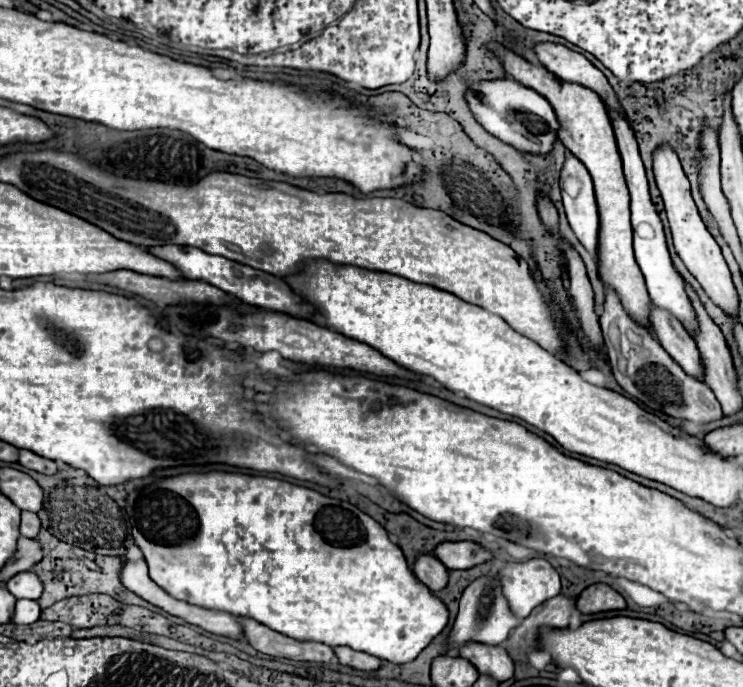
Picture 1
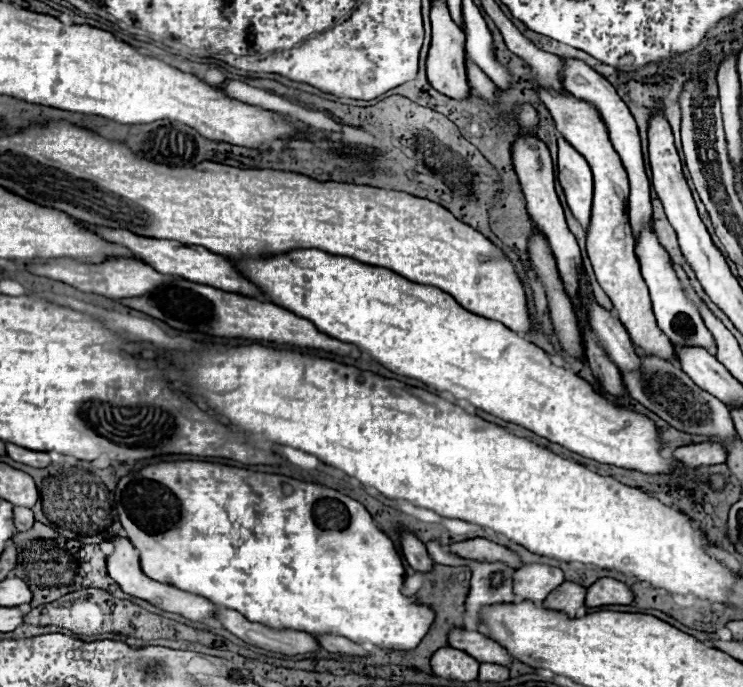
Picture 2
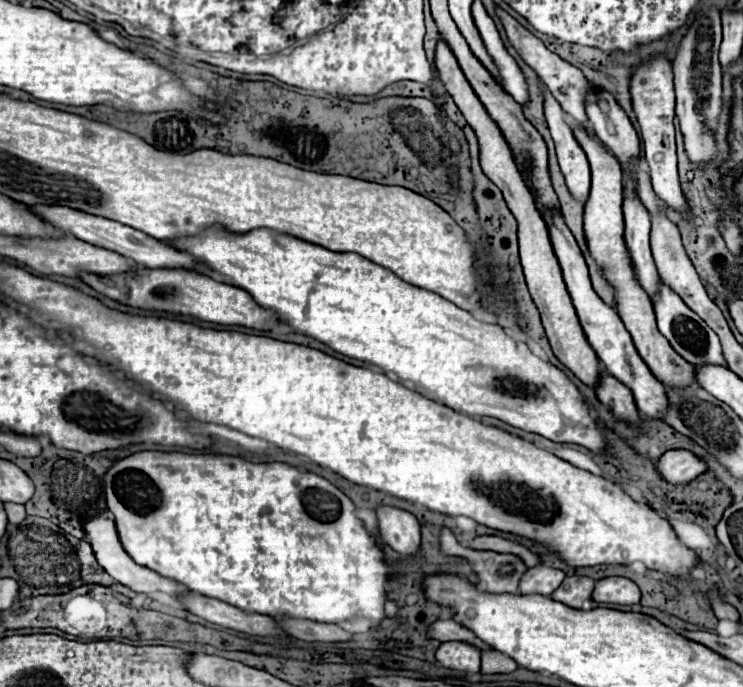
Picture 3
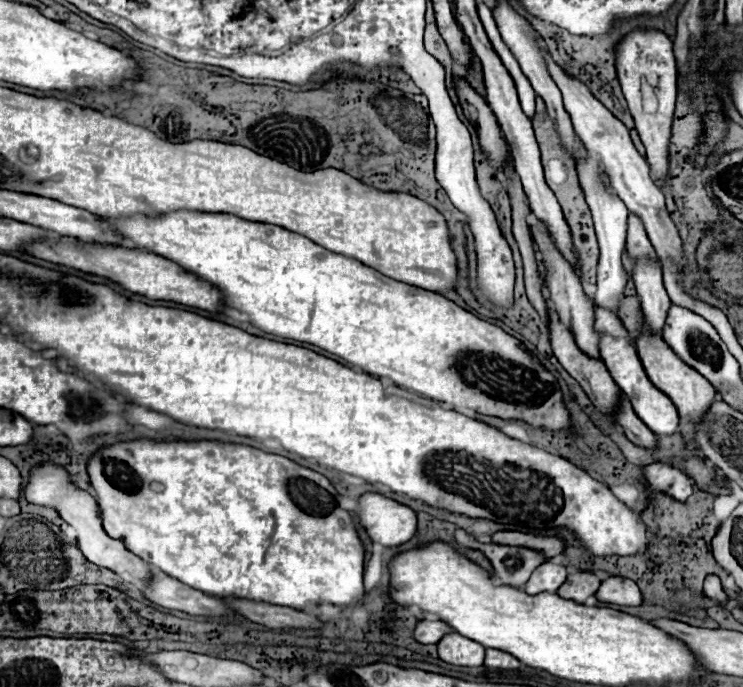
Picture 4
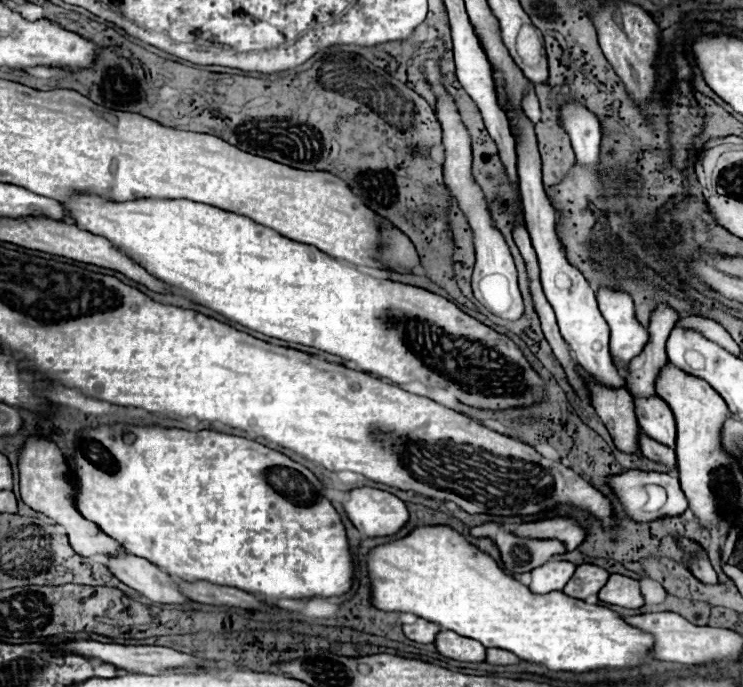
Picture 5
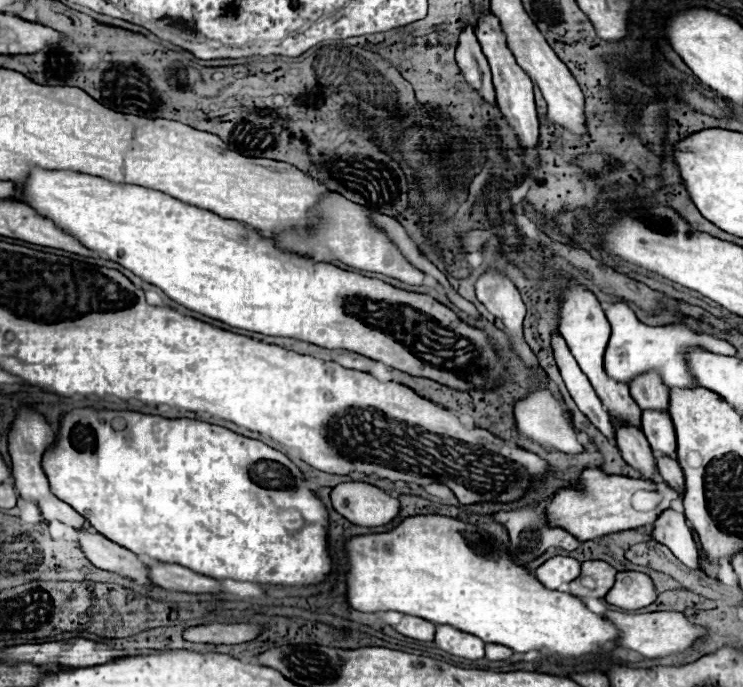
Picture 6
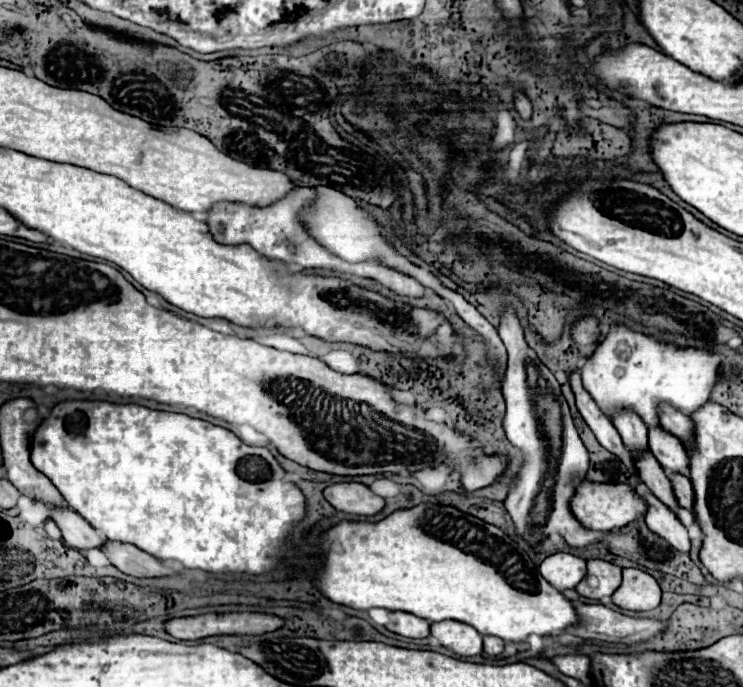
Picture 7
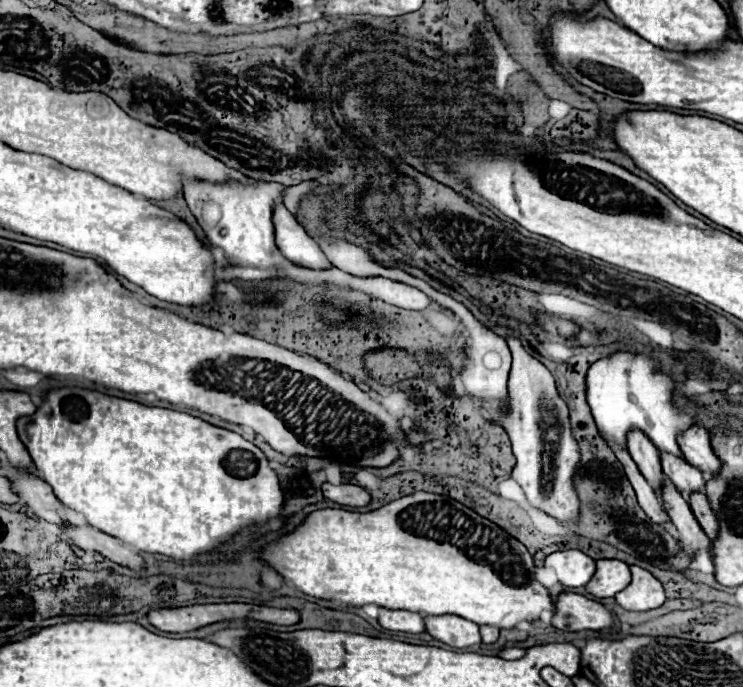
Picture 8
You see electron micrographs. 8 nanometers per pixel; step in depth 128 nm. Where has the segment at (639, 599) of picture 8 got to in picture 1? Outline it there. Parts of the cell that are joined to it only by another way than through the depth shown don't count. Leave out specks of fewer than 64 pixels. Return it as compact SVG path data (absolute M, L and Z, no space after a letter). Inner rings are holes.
M606 584L588 586L576 600L576 608L582 614L598 614L608 610L624 610L626 600Z

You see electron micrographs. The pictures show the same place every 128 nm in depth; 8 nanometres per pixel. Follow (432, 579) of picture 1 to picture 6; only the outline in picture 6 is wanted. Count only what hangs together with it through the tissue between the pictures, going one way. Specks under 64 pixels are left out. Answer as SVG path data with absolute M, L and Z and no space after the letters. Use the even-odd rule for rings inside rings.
M344 482L330 492L338 514L358 526L376 528L390 524L400 514L400 500L364 482Z

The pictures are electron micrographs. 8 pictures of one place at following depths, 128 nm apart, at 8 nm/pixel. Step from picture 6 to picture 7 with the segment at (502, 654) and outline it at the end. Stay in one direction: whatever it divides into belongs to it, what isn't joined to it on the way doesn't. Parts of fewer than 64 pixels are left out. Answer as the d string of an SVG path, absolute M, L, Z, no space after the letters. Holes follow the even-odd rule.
M484 638L484 652L490 656L504 652L504 642L500 638Z

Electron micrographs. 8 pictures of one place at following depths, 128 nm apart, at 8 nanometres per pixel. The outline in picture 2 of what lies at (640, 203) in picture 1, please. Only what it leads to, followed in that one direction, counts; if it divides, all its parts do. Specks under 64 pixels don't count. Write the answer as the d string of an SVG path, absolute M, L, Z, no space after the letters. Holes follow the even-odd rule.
M648 222L636 242L636 256L640 260L642 266L642 276L650 288L650 298L652 298L652 306L654 306L654 316L658 320L660 330L670 338L672 344L682 344L682 346L702 346L706 348L710 354L716 354L716 342L712 338L712 334L706 330L702 316L698 312L698 308L694 306L692 300L688 300L686 292L682 290L682 282L676 276L674 268L672 268L672 260L668 256L668 252L662 248L662 244L658 242L658 236L654 232L652 222Z

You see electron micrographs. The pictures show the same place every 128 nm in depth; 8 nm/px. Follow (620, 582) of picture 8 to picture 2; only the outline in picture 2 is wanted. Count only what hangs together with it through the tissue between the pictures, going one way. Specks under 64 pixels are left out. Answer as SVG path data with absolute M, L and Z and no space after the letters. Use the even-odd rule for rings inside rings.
M564 582L562 586L558 586L558 590L554 590L542 602L542 608L562 612L568 618L574 618L576 610L580 606L584 606L584 594L586 594L586 588L582 588L582 586L574 584L574 582Z

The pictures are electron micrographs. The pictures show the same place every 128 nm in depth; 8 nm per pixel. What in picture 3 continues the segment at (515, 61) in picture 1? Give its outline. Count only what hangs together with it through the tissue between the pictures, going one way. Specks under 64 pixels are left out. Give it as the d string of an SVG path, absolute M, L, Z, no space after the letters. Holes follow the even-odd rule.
M572 126L572 132L574 132L574 138L578 140L578 144L582 146L582 150L586 152L588 162L590 162L590 170L592 170L592 188L590 188L590 196L588 196L586 206L584 206L584 234L586 234L588 250L590 250L594 262L600 266L600 272L602 272L604 280L614 288L616 310L618 310L622 322L626 324L626 330L632 334L632 340L634 340L636 350L640 352L642 360L648 364L652 374L662 384L666 384L666 386L696 384L694 366L690 362L686 362L680 354L676 354L674 348L670 346L670 342L666 342L666 338L658 332L652 300L642 290L642 286L636 278L634 266L632 266L632 258L626 250L624 216L622 216L622 170L620 170L620 162L612 154L608 154L604 146L600 146L600 142L596 140L596 136L590 128Z

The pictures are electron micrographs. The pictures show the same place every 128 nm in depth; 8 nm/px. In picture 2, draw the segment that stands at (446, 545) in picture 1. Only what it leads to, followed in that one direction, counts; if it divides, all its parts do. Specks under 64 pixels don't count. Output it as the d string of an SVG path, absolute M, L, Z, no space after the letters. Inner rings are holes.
M472 538L472 540L464 540L464 542L454 542L454 544L450 544L450 552L454 556L458 556L458 558L464 558L464 560L504 562L504 564L508 564L512 568L524 566L514 552L510 552L508 548L504 548L500 544L484 540L484 538Z

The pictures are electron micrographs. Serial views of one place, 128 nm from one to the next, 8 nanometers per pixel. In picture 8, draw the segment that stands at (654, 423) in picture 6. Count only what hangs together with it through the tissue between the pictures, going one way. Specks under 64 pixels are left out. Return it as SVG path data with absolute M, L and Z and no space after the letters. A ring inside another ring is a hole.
M660 450L660 460L664 474L676 484L684 498L688 498L694 490L704 490L706 480L702 478L702 472L698 472L698 468L692 466L688 460L678 458L674 454L666 454L664 450Z

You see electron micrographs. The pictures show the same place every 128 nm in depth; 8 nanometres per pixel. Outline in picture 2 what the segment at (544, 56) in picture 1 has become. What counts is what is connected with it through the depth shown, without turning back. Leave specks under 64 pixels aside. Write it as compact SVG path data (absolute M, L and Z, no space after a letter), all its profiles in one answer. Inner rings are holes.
M562 58L564 70L562 70L562 84L566 88L566 92L574 94L576 98L582 98L590 104L594 104L602 116L602 120L608 126L608 134L610 134L610 142L614 146L614 150L620 154L622 164L628 172L628 180L630 180L630 224L632 224L632 232L634 238L638 238L642 226L652 218L652 206L650 206L650 184L644 172L644 162L642 162L642 150L640 150L640 136L638 136L638 128L636 122L628 110L628 106L620 100L620 96L616 94L616 88L610 86L610 82L598 74L596 70L592 70L586 62L576 60L576 58Z

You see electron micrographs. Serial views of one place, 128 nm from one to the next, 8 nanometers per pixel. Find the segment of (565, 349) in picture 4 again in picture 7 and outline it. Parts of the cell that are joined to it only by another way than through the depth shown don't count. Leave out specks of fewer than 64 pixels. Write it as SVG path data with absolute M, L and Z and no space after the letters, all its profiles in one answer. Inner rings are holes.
M644 450L642 454L634 454L634 468L640 476L640 482L646 484L646 488L662 500L670 510L676 512L676 498L672 492L672 484L668 476L664 474L662 466L658 466L658 460L650 454L650 450Z

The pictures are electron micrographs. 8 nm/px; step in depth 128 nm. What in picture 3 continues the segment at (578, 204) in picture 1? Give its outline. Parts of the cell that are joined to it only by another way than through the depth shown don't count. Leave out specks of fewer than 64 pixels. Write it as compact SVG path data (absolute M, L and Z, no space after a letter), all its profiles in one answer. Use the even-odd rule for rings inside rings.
M544 88L544 96L546 96L544 112L546 112L548 128L552 132L552 140L556 144L556 156L558 156L562 174L566 178L566 186L568 186L570 194L578 202L584 204L588 200L588 192L590 192L590 168L588 168L586 154L578 146L578 142L572 134L572 128L566 122L566 114L562 112L558 102L552 98L552 94L546 88Z

